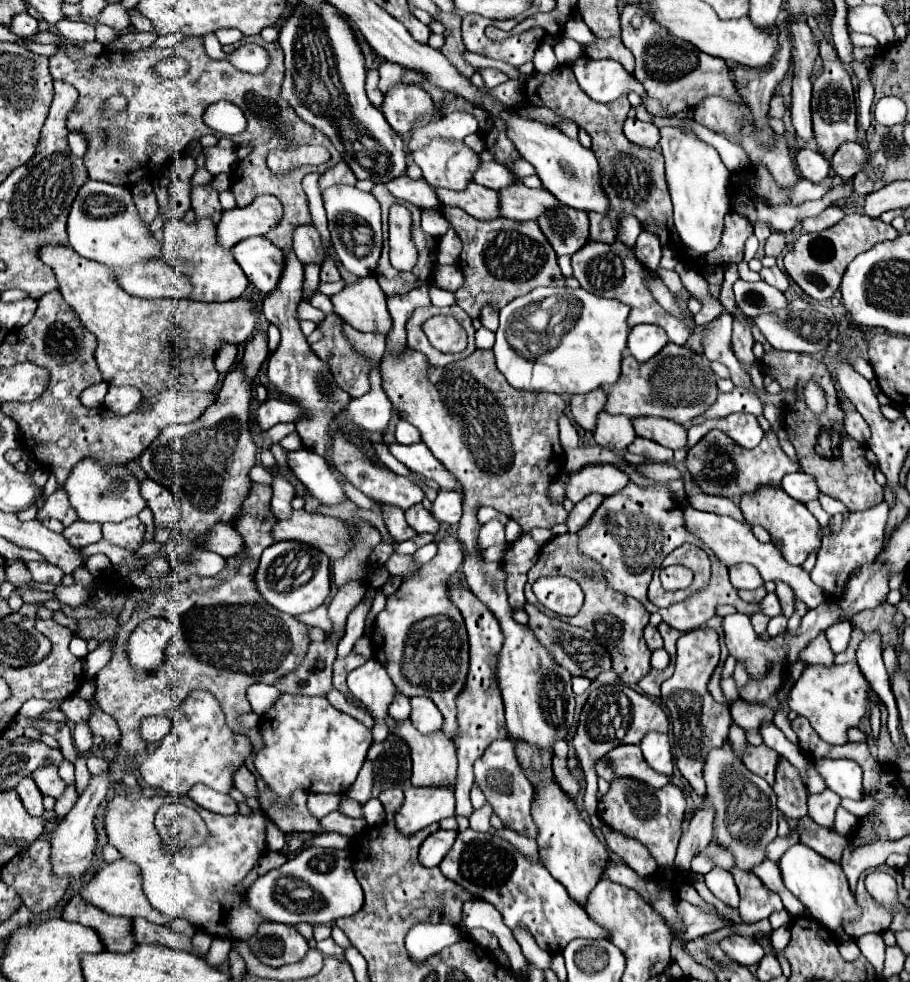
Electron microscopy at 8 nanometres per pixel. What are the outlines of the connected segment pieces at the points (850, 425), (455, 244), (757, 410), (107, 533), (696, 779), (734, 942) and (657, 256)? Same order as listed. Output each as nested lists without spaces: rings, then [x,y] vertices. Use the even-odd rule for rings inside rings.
[[[856,410],[844,412],[844,428],[846,428],[846,434],[848,434],[850,438],[854,438],[856,442],[868,444],[870,426],[866,424],[866,420],[864,420]]]
[[[448,226],[448,232],[440,238],[438,246],[438,264],[456,264],[462,250],[462,242],[454,230],[454,226]]]
[[[734,388],[732,392],[720,392],[716,402],[710,406],[710,410],[706,414],[702,414],[700,418],[684,424],[686,428],[702,422],[702,420],[716,420],[716,418],[724,418],[732,412],[750,412],[754,416],[760,416],[762,414],[762,402],[760,398],[746,390],[746,388]]]
[[[138,516],[126,518],[124,522],[118,522],[118,524],[102,526],[104,540],[108,540],[110,544],[120,546],[124,550],[138,550],[144,542],[144,532],[146,532],[146,526],[140,522]]]
[[[700,627],[692,632],[686,632],[677,641],[676,666],[670,680],[662,684],[662,702],[668,708],[668,716],[672,722],[672,754],[678,770],[690,782],[698,796],[704,796],[704,758],[708,750],[720,748],[732,726],[730,710],[726,704],[718,704],[710,692],[708,682],[718,666],[720,646],[718,634],[711,628]]]
[[[732,934],[724,940],[720,940],[722,950],[728,954],[728,958],[732,958],[734,962],[742,964],[742,966],[752,966],[758,964],[762,960],[762,956],[766,954],[764,948],[760,946],[760,942],[752,936],[740,936],[740,934]]]
[[[642,230],[636,240],[634,252],[644,266],[657,270],[662,257],[662,245],[655,234]]]

